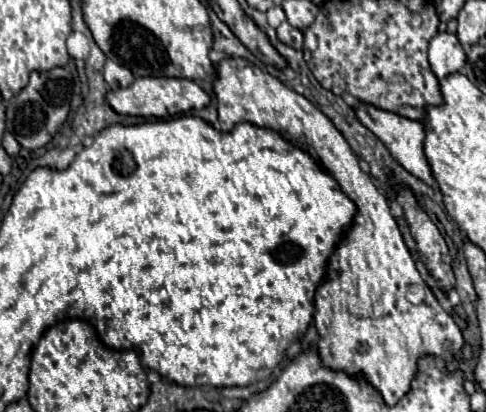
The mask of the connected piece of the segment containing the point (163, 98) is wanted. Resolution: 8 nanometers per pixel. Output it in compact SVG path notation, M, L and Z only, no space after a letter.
M143 76L135 78L131 86L117 88L107 92L105 96L107 104L123 116L153 116L153 118L171 118L189 110L201 110L209 104L209 96L199 88L195 80L189 78L155 78L155 76Z

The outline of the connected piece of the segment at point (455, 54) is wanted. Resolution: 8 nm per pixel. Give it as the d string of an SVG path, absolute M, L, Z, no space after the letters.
M439 32L429 42L429 62L435 76L441 80L447 74L459 72L465 64L465 50L455 34Z

